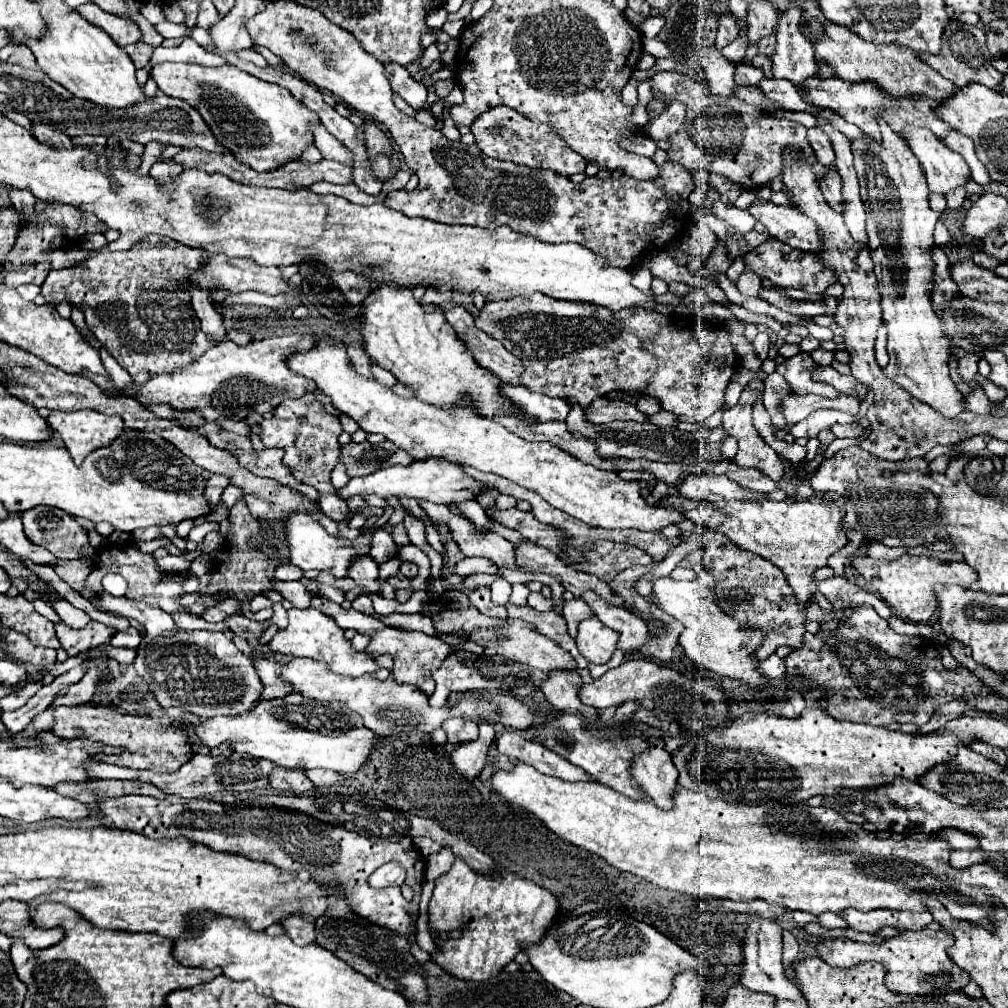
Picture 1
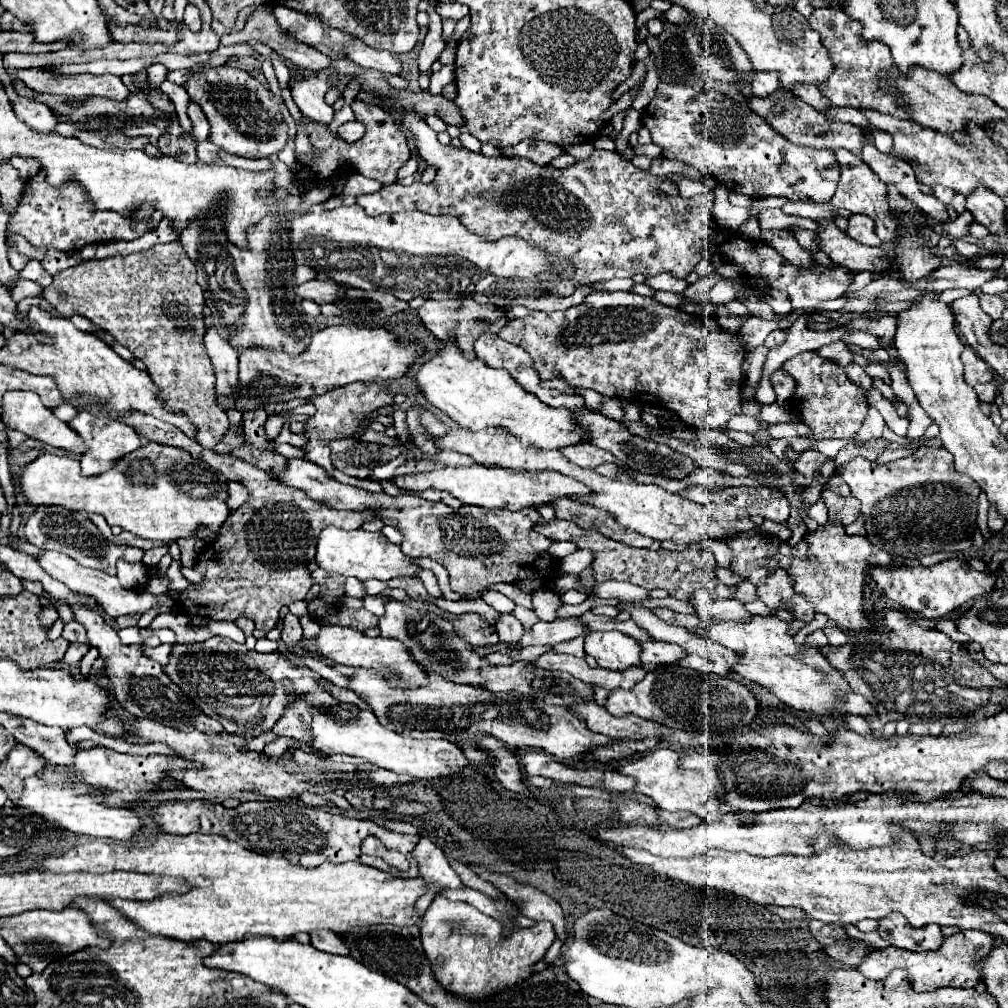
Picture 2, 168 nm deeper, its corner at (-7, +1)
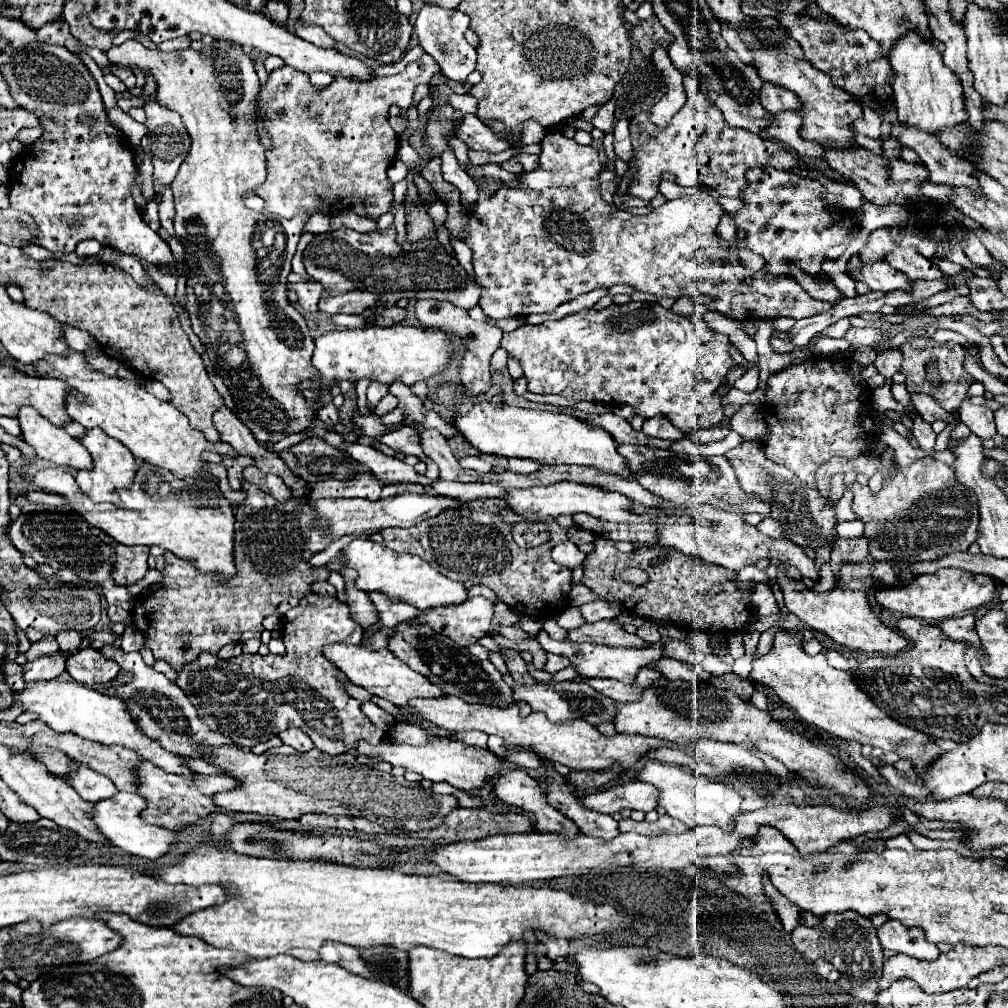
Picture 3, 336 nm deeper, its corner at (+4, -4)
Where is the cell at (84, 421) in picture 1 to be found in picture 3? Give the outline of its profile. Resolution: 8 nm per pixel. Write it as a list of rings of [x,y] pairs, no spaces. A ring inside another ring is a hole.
[[[89,429],[85,431],[85,435],[79,439],[81,445],[89,451],[89,455],[93,457],[93,469],[85,471],[77,471],[75,481],[77,485],[95,501],[95,503],[103,503],[103,501],[111,501],[111,503],[119,503],[115,489],[123,489],[129,487],[135,471],[137,471],[137,461],[133,457],[133,453],[129,453],[129,449],[125,449],[125,445],[113,437],[109,437],[107,433],[103,433],[101,429]]]

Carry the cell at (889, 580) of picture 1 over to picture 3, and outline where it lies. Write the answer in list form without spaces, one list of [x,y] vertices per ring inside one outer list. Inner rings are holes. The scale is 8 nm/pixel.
[[[939,569],[937,573],[919,575],[901,587],[877,591],[877,603],[907,617],[937,623],[955,617],[963,611],[977,609],[979,605],[991,601],[993,595],[995,595],[995,581],[987,575],[971,575],[963,569]]]

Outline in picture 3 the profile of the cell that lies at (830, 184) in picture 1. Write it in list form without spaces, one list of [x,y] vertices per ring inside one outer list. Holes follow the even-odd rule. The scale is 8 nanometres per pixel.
[[[877,229],[871,233],[871,241],[863,248],[860,253],[863,263],[873,263],[873,261],[884,260],[885,255],[894,249],[897,243],[893,241],[893,237],[889,235],[887,229]],[[877,251],[877,255],[875,255]],[[873,253],[873,255],[871,255]]]

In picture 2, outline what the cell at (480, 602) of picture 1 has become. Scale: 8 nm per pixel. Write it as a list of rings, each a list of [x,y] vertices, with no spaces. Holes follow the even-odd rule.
[[[502,614],[494,626],[496,626],[496,632],[498,632],[498,636],[500,636],[502,642],[512,644],[514,650],[522,650],[516,642],[522,638],[524,628],[522,628],[522,624],[516,620],[514,614]]]

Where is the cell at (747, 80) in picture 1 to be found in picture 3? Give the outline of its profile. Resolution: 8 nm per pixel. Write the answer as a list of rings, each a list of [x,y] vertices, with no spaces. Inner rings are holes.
[[[765,83],[757,97],[759,97],[763,109],[769,111],[769,113],[779,113],[779,111],[785,111],[785,109],[791,109],[791,111],[799,109],[797,95],[793,95],[789,89],[781,87],[781,85]]]

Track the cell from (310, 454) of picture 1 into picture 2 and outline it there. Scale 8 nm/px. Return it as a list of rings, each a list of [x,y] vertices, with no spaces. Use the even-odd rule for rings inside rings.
[[[350,382],[350,384],[346,384],[338,390],[332,390],[324,396],[312,398],[312,404],[316,406],[316,416],[312,416],[306,422],[306,436],[310,440],[304,446],[304,452],[306,452],[308,460],[320,464],[322,468],[326,468],[326,472],[332,472],[334,466],[330,462],[328,440],[352,436],[356,432],[358,424],[362,424],[376,410],[380,410],[384,406],[392,406],[394,400],[392,400],[392,392],[386,384],[380,384],[380,382]]]

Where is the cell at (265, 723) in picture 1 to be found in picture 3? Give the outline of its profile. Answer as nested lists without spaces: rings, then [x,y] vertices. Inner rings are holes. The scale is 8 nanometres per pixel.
[[[437,739],[437,741],[431,741],[431,743],[421,745],[421,747],[391,745],[391,743],[371,745],[367,741],[357,741],[355,749],[359,753],[369,755],[369,757],[381,757],[391,767],[403,767],[405,771],[415,771],[427,781],[433,781],[433,783],[445,781],[445,783],[449,783],[457,789],[465,789],[465,791],[481,787],[489,777],[495,777],[499,771],[499,757],[495,753],[491,753],[487,749],[485,751],[473,749],[473,747],[467,747],[463,743],[447,741],[447,739]]]

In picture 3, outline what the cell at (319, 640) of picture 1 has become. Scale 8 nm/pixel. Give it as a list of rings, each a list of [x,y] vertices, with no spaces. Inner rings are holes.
[[[333,643],[333,645],[325,645],[323,655],[339,671],[343,671],[351,683],[365,687],[369,693],[391,701],[397,707],[407,707],[407,701],[415,699],[415,697],[441,697],[443,695],[443,691],[437,685],[433,685],[421,673],[411,671],[409,665],[405,665],[401,659],[397,659],[389,649],[381,649],[381,653],[373,653],[373,649],[365,649],[363,643],[361,645]]]

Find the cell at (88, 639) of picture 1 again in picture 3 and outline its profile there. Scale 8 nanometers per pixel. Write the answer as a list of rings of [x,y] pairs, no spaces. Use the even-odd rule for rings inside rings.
[[[59,651],[53,653],[53,655],[39,657],[35,661],[25,663],[23,677],[25,677],[25,681],[49,681],[49,679],[55,679],[65,671],[65,661],[67,661],[67,657],[61,655]]]

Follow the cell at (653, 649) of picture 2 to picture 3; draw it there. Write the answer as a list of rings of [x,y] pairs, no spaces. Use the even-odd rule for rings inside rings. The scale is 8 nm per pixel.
[[[661,657],[653,663],[649,663],[647,667],[657,669],[663,677],[667,677],[671,681],[685,679],[685,681],[691,681],[691,683],[703,683],[703,681],[713,679],[713,675],[707,673],[703,667],[697,667],[697,665],[691,665],[691,663],[685,663],[685,661],[677,661],[677,659],[669,659],[669,657]]]

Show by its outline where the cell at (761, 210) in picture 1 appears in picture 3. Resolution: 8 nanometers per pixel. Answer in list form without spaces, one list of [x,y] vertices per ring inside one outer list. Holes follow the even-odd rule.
[[[887,261],[861,263],[861,267],[849,269],[849,275],[855,281],[863,281],[871,291],[893,291],[893,289],[909,289],[909,279],[905,273],[893,269]]]

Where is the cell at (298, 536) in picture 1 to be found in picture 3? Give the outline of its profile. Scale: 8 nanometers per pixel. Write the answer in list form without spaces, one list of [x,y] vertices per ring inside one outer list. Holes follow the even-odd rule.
[[[353,539],[325,567],[331,571],[337,571],[337,573],[341,573],[345,567],[351,567],[357,571],[355,585],[361,591],[379,591],[385,595],[401,597],[405,603],[411,603],[419,609],[429,609],[429,607],[439,607],[439,605],[457,605],[467,599],[467,589],[459,581],[451,581],[449,577],[441,575],[437,569],[433,569],[421,557],[391,551],[385,545],[373,543],[369,539]]]

